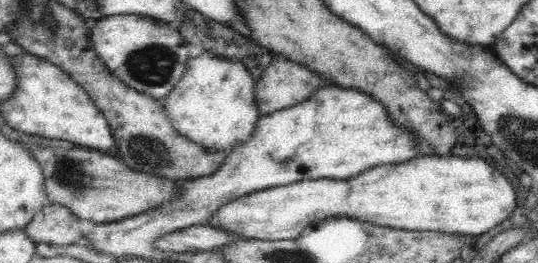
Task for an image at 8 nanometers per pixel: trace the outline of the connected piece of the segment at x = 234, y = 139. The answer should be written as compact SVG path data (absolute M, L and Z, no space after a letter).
M202 52L199 57L190 58L183 77L175 87L162 99L171 128L190 142L203 146L207 152L225 152L232 147L243 145L254 134L256 123L261 117L256 102L256 83L249 70L243 68L241 61L221 58L213 52Z

